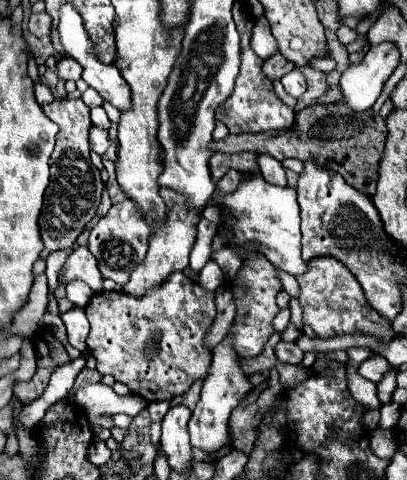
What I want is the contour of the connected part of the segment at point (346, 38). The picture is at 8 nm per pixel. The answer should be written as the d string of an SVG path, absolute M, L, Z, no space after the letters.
M340 26L336 34L338 34L338 40L340 40L342 44L352 44L352 42L364 38L362 34L358 34L356 30L352 30L352 28L348 28L348 26Z

